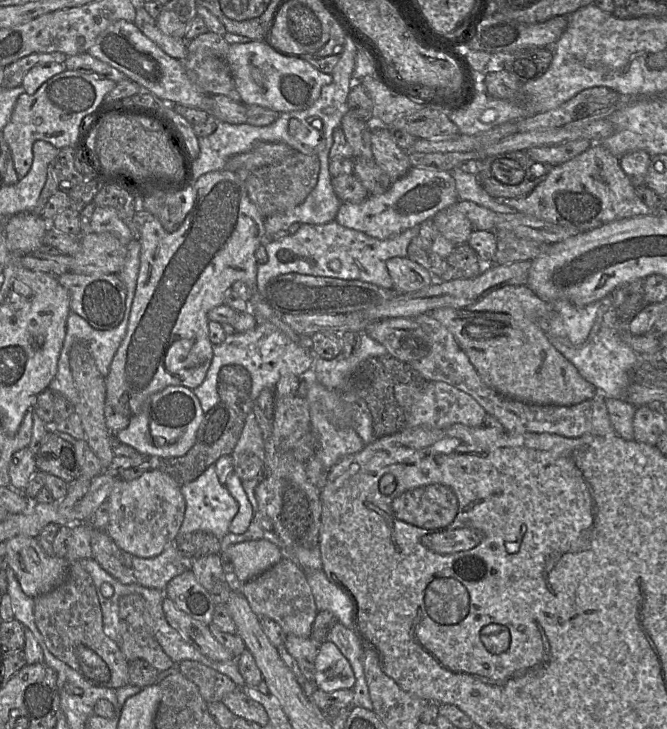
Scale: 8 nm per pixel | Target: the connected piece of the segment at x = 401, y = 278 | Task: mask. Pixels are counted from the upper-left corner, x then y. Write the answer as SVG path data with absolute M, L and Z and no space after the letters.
M393 257L386 262L393 288L399 294L420 291L434 282L432 274L418 263L406 257Z

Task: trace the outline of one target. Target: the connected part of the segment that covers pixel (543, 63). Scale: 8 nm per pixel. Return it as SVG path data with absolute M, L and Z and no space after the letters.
M552 47L527 48L515 52L504 64L505 70L520 82L526 83L541 77L553 59Z

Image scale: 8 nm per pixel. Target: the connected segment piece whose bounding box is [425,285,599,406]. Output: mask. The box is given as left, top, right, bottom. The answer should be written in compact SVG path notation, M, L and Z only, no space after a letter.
M506 285L492 291L478 302L466 306L465 308L439 308L433 310L431 313L425 314L431 314L433 318L443 324L453 334L459 346L467 354L470 362L473 364L482 380L489 387L505 397L534 405L571 406L593 399L599 395L598 390L580 375L576 367L570 361L568 361L547 338L545 332L540 327L540 319L546 314L549 314L549 303L539 298L527 285Z

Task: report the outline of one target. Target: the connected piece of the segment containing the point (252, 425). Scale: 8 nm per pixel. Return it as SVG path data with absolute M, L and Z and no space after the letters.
M251 413L245 419L242 434L231 453L234 473L241 480L251 480L263 473L265 460L262 430Z

